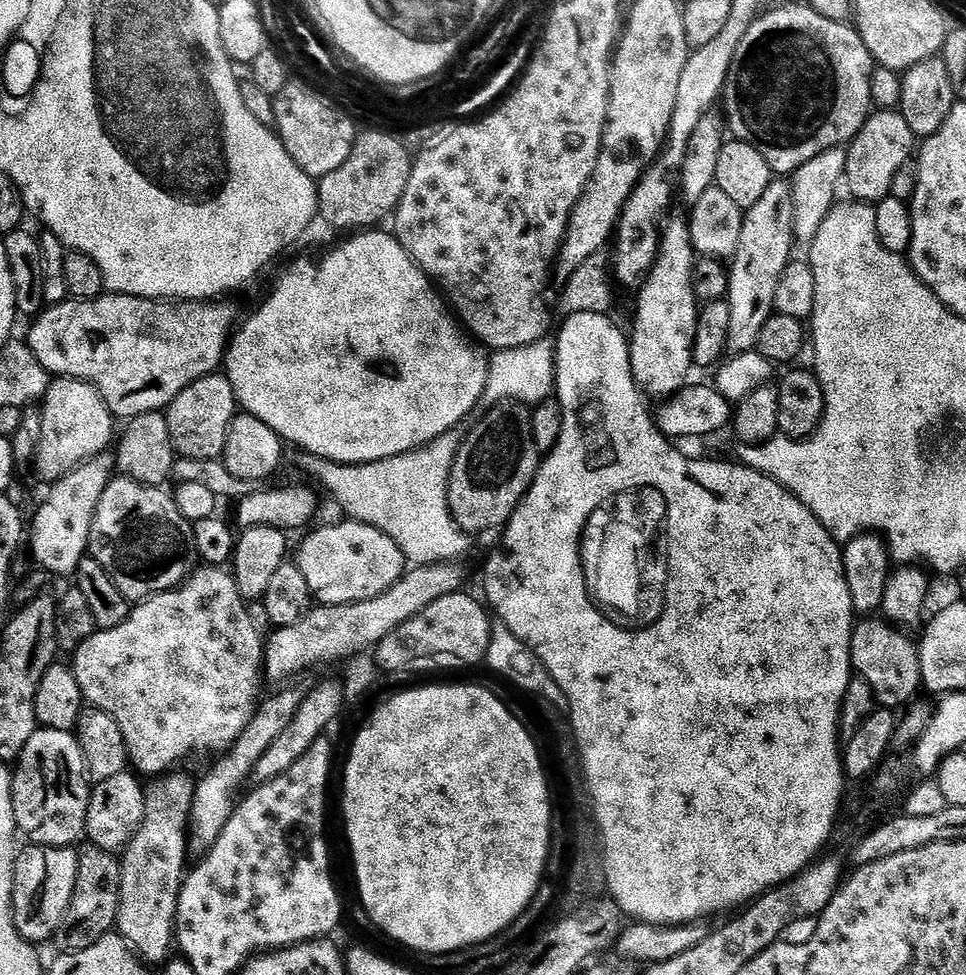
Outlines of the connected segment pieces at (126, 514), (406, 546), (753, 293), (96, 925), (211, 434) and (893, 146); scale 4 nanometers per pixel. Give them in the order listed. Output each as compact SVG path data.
M114 478L106 486L94 510L88 556L96 560L106 574L110 574L114 586L122 590L129 602L146 600L154 594L165 592L167 588L175 588L194 568L193 525L180 513L175 499L164 491L163 487L140 484L137 480Z
M455 431L447 432L420 448L369 464L336 464L301 451L295 453L296 464L332 495L347 519L382 530L402 550L409 565L444 566L447 560L466 555L470 540L469 533L454 522L448 505L448 483L458 447L456 435Z
M773 179L772 185L754 202L752 208L744 213L742 222L742 238L738 238L738 250L732 255L730 271L728 272L727 301L730 306L730 334L728 335L728 352L751 352L758 342L758 334L762 334L762 326L774 315L774 290L778 290L778 278L782 278L782 270L793 259L792 244L794 237L794 198L792 197L792 185L787 179Z
M84 842L79 845L76 862L78 874L74 894L54 937L54 944L60 947L61 953L86 950L86 946L109 935L116 927L120 905L120 861L113 853L102 850L91 842Z
M223 374L203 376L196 380L166 409L170 426L170 442L177 457L202 458L218 460L224 455L226 434L230 430L230 422L238 414L238 401L232 384Z
M876 110L862 130L847 145L848 157L843 183L852 191L851 199L859 203L877 204L892 194L894 174L913 159L918 138L906 126L906 118L898 110Z

